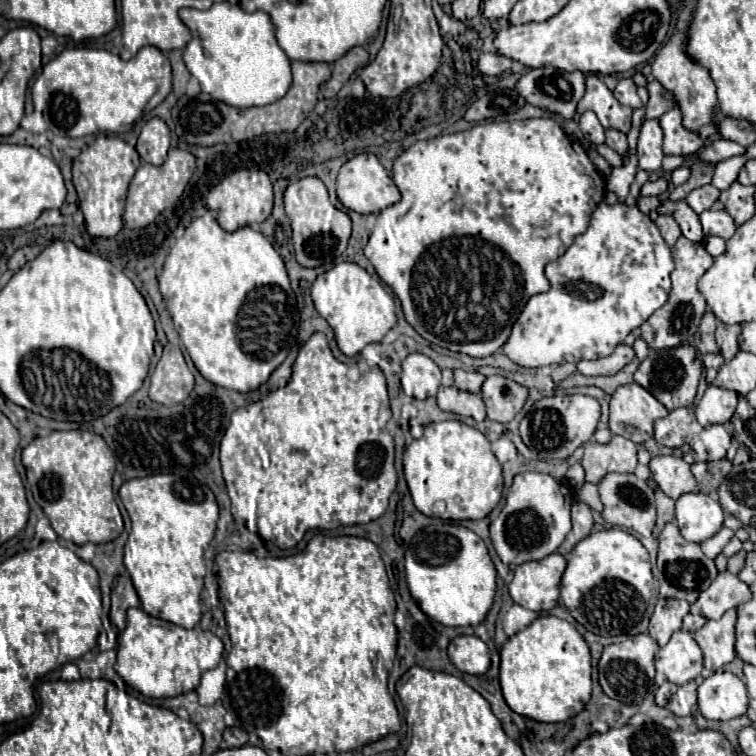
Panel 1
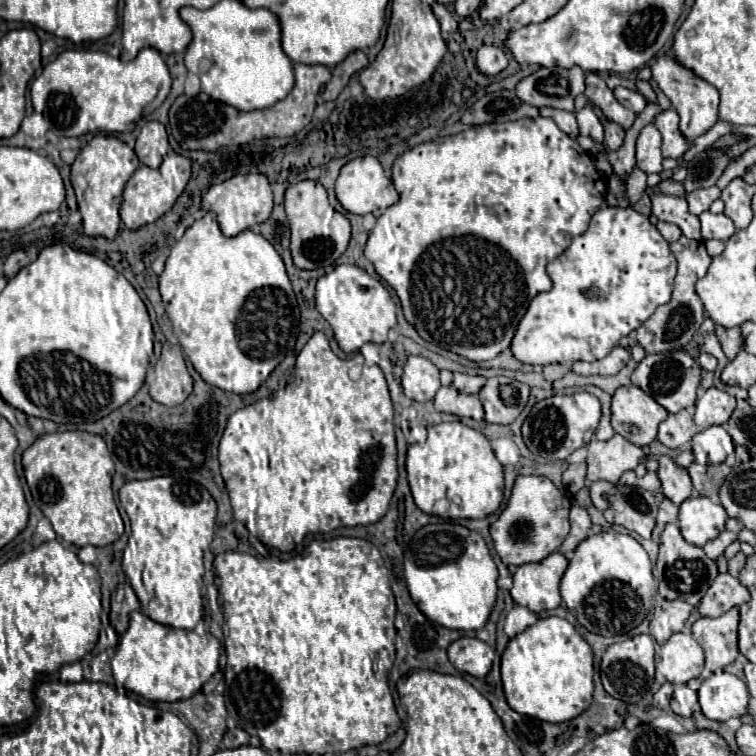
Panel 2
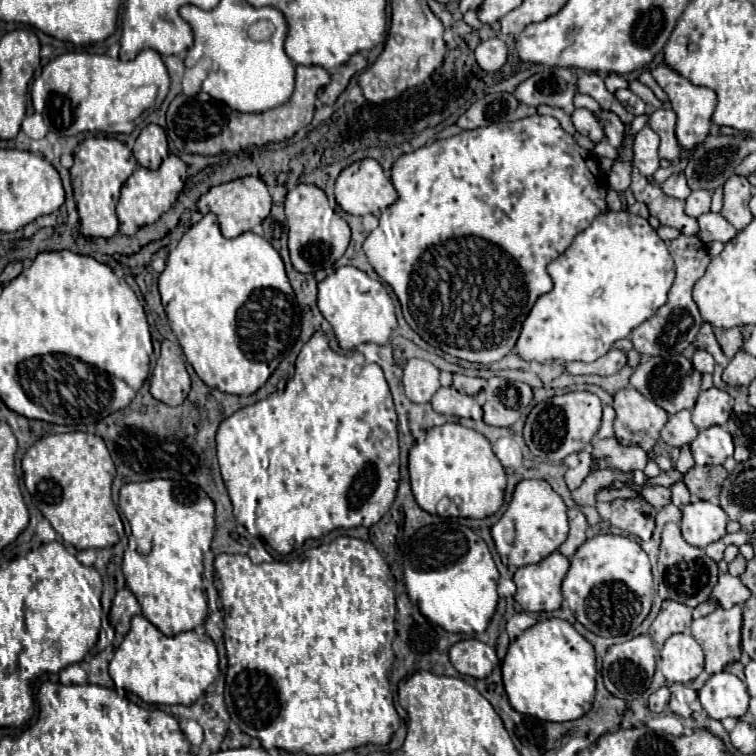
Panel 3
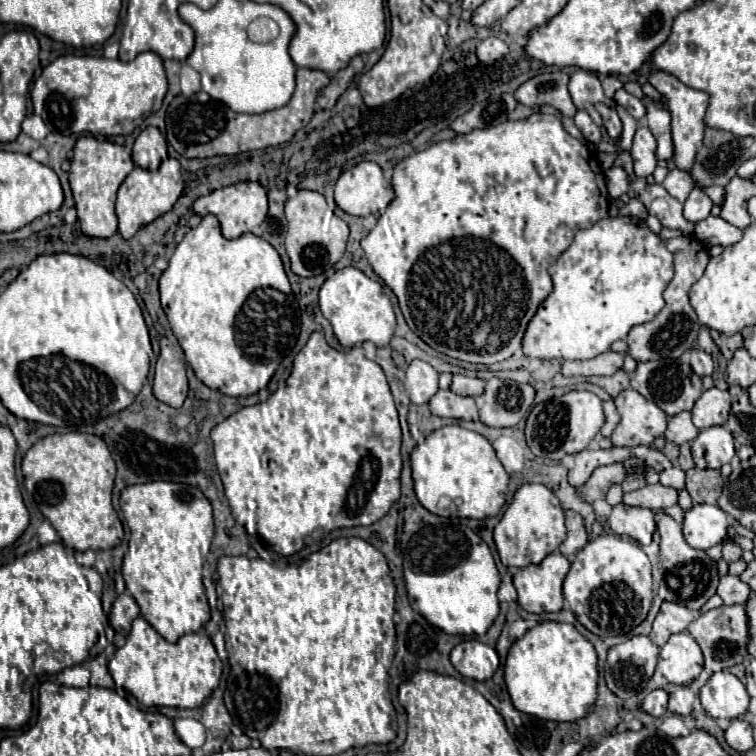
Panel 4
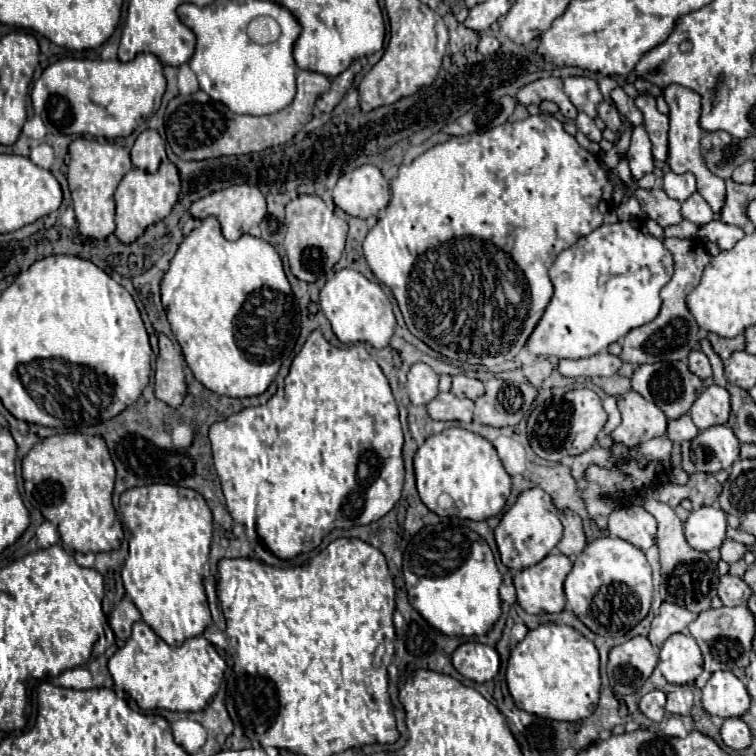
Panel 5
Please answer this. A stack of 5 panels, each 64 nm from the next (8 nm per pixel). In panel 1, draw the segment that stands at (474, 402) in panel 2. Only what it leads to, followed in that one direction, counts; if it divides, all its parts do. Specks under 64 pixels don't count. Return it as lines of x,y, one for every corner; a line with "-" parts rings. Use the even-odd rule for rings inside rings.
456,386
438,390
438,406
448,412
456,412
460,416
472,416
476,422
486,420
486,406
480,394
456,390

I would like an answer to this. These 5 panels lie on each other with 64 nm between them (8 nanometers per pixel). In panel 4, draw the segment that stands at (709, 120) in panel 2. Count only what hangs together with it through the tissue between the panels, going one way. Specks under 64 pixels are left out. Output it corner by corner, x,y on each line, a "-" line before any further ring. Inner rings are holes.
654,72
650,76
650,84
668,98
668,108
672,114
672,140
674,140
674,162
678,168
682,170
690,170
694,164
694,156
698,152
698,148
702,146
702,138
704,138
704,116
706,116
706,100
710,100
710,96
706,96
706,92
702,90
694,90
686,84
682,84
680,80
674,80
674,76
666,76
666,72

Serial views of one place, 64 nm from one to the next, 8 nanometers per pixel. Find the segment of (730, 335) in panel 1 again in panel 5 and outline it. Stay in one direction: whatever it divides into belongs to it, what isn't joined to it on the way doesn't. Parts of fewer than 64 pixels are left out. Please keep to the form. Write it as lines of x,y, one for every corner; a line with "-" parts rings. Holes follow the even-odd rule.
714,332
708,334
708,340
712,342
712,348
718,352
718,356
722,360
728,360
736,350
742,350
744,348
744,336
736,336
736,338
722,338

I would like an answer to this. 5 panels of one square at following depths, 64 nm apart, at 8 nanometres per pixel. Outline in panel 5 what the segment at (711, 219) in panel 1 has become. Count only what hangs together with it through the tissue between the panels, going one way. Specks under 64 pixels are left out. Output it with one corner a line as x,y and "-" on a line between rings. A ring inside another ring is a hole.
712,220
698,228
698,238
714,242
720,250
730,250
740,238
744,238
744,230
722,220

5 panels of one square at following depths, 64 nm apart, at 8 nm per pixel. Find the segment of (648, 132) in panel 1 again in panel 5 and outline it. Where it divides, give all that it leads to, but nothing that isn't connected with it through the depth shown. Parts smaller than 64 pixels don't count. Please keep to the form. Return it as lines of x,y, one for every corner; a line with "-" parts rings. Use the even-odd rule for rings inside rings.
636,126
632,132
632,140
630,140
630,148
626,154
628,162
630,162
630,170
634,180
640,180
644,174
654,170
654,158
652,158
652,144
650,144
650,136
644,130
644,126

